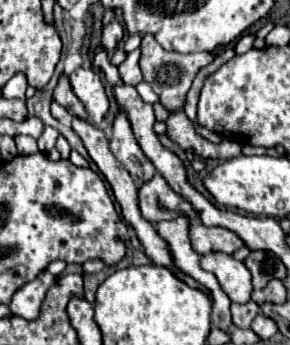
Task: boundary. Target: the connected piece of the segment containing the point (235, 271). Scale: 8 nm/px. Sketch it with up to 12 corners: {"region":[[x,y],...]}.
{"region":[[225,253],[201,257],[235,303],[251,301],[251,275]]}

